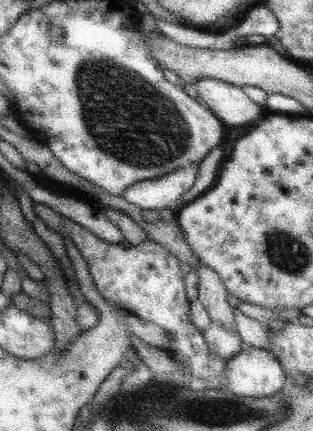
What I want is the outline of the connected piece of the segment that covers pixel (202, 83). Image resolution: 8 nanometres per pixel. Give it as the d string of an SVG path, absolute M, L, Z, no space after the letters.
M214 78L196 80L198 101L208 106L222 121L233 127L258 126L267 117L263 106L252 101L240 87Z

